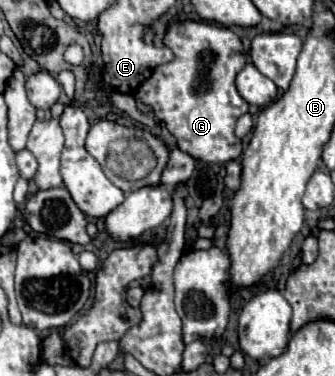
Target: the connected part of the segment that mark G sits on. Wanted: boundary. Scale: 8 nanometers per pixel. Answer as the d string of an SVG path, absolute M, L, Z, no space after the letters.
M185 20L185 22L175 22L167 28L163 44L167 48L173 50L173 54L177 56L177 60L157 66L153 70L153 74L137 88L135 98L147 106L153 108L155 116L167 124L167 130L175 136L177 146L191 154L197 160L203 162L215 162L215 164L223 164L223 162L231 162L235 158L241 156L241 140L235 138L233 128L239 116L243 116L249 108L249 104L239 96L237 88L235 88L235 76L237 72L245 66L245 56L241 50L241 40L235 32L231 32L229 28L221 28L209 22L193 22L193 20Z

